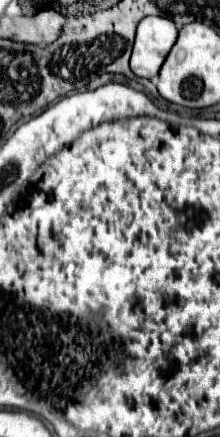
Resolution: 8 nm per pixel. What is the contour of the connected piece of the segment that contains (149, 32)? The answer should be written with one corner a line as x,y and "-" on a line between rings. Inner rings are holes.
147,16
137,26
137,36
131,54
131,70
139,78
159,74
169,50
177,40
177,26
171,18

